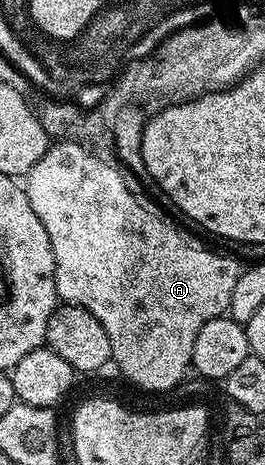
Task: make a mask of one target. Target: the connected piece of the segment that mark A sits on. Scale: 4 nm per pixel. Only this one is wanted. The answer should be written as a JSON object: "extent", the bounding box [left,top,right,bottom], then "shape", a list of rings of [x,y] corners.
{"extent":[23,140,243,392],"shape":[[[71,140],[50,143],[46,153],[33,166],[28,175],[24,177],[23,187],[27,194],[27,202],[31,202],[32,210],[43,224],[43,229],[51,242],[51,253],[54,255],[54,278],[57,287],[58,301],[73,304],[90,311],[99,320],[99,324],[107,332],[110,338],[112,363],[133,384],[146,388],[149,392],[165,392],[173,388],[185,376],[185,371],[190,371],[193,362],[193,351],[195,350],[195,338],[199,338],[199,330],[207,326],[215,318],[226,315],[231,306],[231,294],[235,291],[235,282],[239,282],[239,274],[243,267],[233,256],[224,256],[213,248],[208,248],[197,236],[192,236],[185,228],[180,228],[159,205],[153,200],[140,200],[135,193],[129,189],[127,181],[121,177],[122,169],[116,163],[108,164],[100,160],[84,143]]]}

